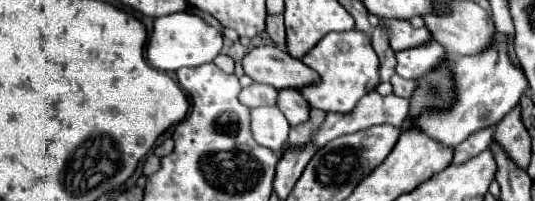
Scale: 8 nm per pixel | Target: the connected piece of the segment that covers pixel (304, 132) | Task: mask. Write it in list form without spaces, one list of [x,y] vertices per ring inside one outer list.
[[[310,109],[310,119],[306,123],[300,123],[300,125],[290,129],[290,135],[288,135],[288,141],[284,145],[284,151],[288,147],[304,147],[312,139],[312,135],[320,129],[320,125],[324,123],[324,117],[326,117],[324,111]]]

